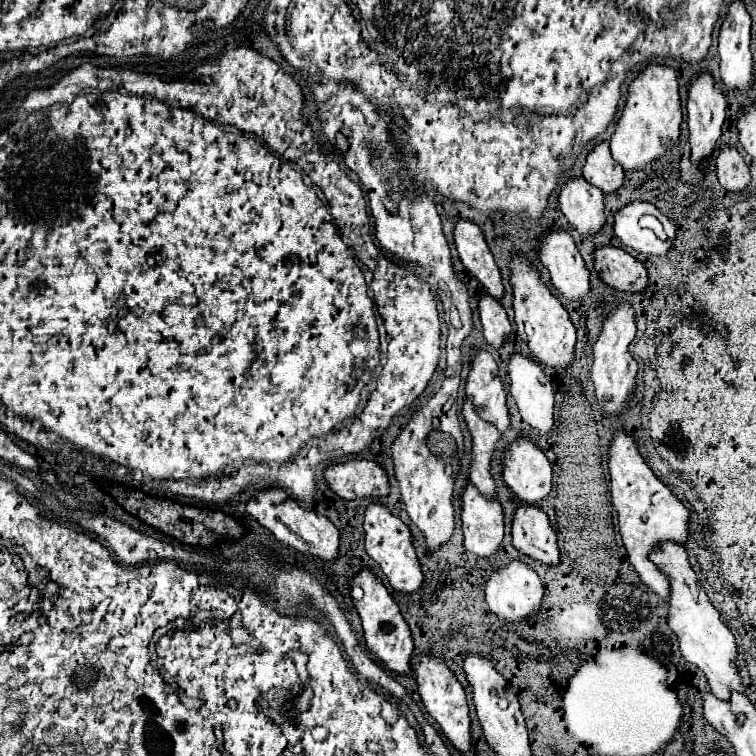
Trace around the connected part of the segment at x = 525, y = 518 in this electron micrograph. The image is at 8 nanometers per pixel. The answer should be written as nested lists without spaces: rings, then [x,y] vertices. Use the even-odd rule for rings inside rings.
[[[524,502],[514,504],[512,538],[514,538],[514,546],[520,552],[526,552],[530,558],[546,564],[560,562],[556,532],[548,522],[546,512],[540,508]]]

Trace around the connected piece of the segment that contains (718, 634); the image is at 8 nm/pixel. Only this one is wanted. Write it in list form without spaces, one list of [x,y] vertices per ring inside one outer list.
[[[660,542],[652,552],[650,560],[658,564],[658,570],[662,570],[668,576],[670,582],[670,598],[668,598],[668,626],[670,630],[678,636],[680,642],[680,652],[682,656],[696,664],[708,678],[710,690],[726,700],[730,696],[730,690],[744,692],[744,684],[740,682],[738,670],[736,670],[736,642],[732,632],[724,626],[720,620],[720,614],[716,608],[710,604],[706,592],[702,590],[698,576],[694,574],[688,554],[678,542]]]

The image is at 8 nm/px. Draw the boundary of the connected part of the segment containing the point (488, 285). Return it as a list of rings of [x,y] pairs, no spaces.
[[[458,220],[458,224],[454,226],[454,244],[462,264],[470,270],[470,274],[480,280],[488,294],[492,294],[494,298],[502,298],[504,286],[500,270],[492,258],[480,226],[472,220]]]

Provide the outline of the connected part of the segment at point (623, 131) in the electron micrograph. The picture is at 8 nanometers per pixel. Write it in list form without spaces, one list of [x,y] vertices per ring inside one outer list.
[[[650,64],[628,86],[628,98],[620,112],[616,130],[610,138],[612,158],[622,164],[624,170],[644,168],[650,160],[662,156],[680,136],[682,106],[678,94],[676,72],[662,64]]]

